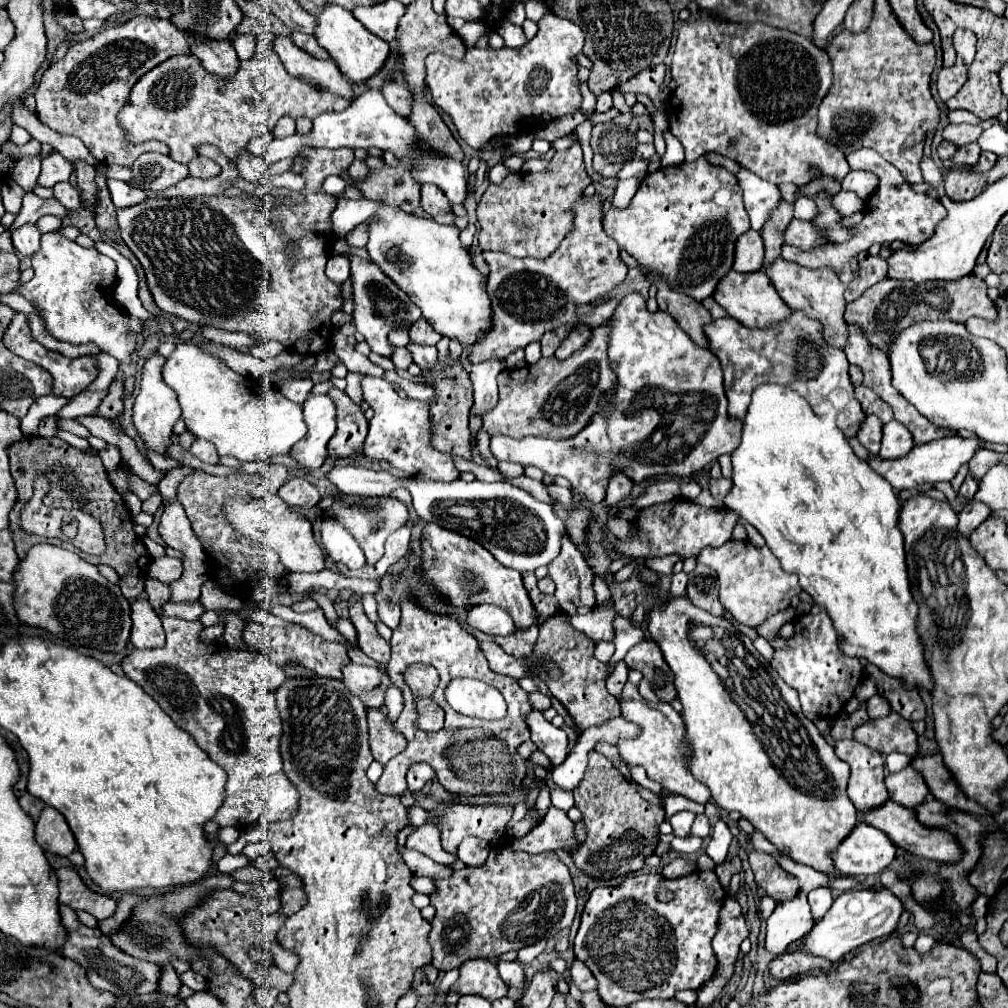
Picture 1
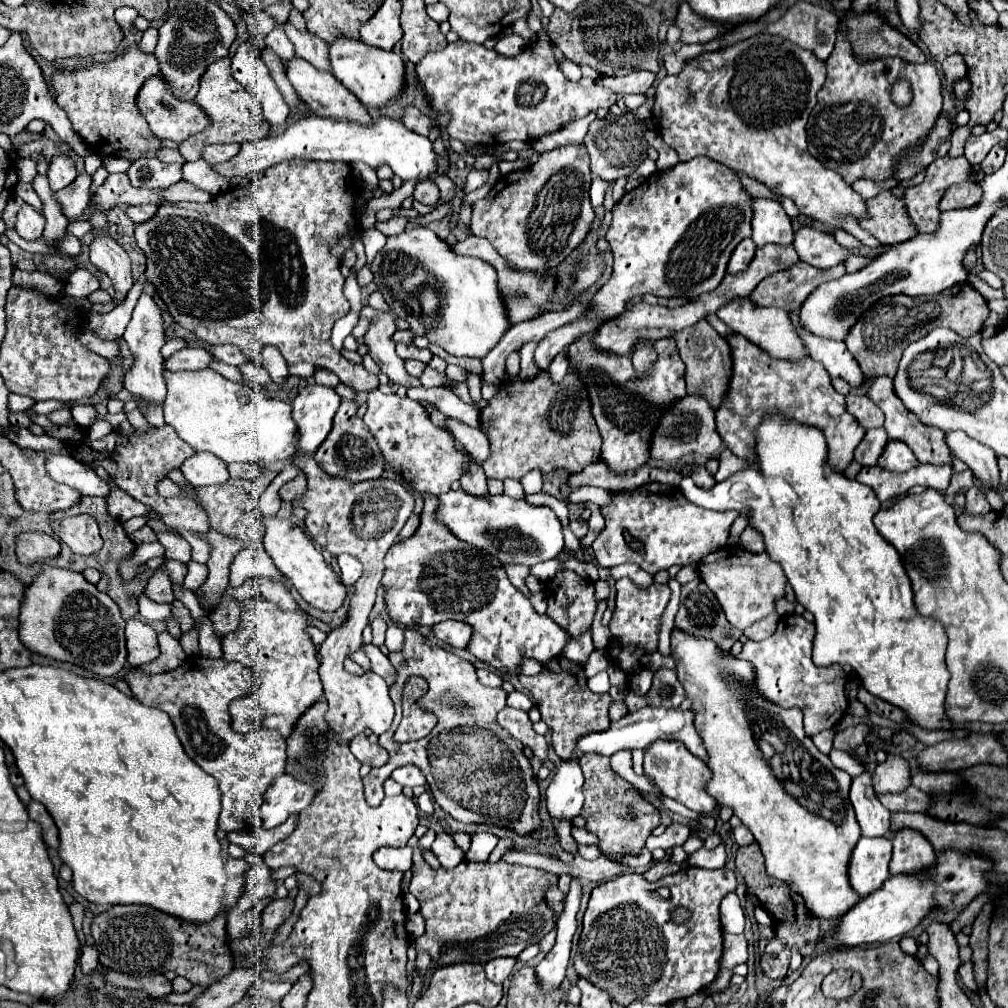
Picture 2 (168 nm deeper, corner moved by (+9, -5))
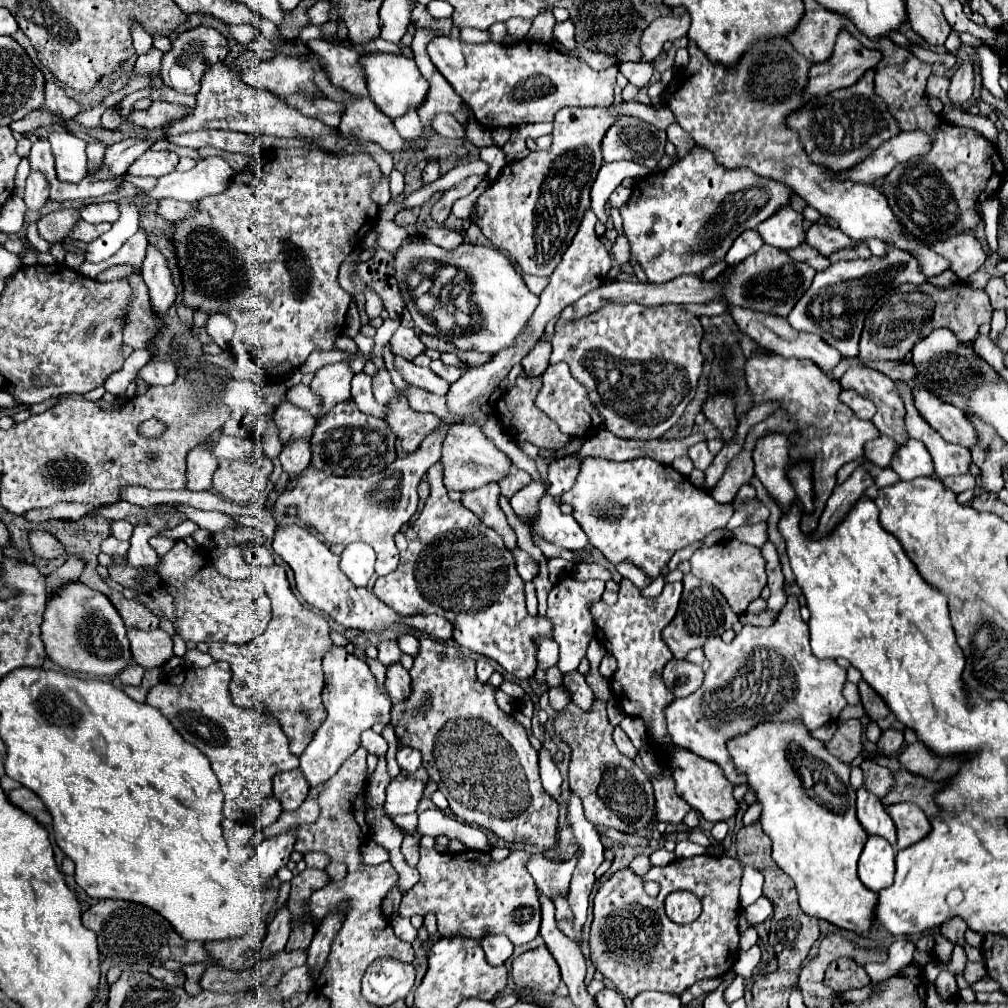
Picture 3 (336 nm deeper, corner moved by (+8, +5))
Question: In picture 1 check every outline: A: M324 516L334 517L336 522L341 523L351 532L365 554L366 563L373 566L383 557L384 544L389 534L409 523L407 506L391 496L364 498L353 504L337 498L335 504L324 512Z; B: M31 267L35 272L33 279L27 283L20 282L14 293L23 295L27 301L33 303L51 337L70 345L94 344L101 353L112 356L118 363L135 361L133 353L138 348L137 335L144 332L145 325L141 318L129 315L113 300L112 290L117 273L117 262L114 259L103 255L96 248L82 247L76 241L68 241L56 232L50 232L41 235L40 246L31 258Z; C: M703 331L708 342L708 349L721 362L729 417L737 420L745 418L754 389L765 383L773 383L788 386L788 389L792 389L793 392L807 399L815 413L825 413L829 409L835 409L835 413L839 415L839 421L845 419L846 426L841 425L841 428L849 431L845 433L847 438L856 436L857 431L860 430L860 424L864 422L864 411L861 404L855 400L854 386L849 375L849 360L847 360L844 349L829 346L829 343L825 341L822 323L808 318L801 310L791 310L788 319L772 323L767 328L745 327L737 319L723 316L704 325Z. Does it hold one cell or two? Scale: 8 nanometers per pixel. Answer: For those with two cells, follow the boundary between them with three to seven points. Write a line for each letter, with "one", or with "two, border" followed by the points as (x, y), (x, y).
A: one
B: one
C: one

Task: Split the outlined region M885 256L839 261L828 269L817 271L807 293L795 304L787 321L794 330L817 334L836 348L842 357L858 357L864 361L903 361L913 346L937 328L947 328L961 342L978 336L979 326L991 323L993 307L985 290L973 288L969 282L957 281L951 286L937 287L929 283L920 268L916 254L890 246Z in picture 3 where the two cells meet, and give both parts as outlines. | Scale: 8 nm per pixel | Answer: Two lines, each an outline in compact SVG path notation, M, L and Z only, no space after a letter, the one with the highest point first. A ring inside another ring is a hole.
M890 246L885 256L839 261L828 269L817 271L807 293L795 304L787 321L794 330L817 334L827 344L836 348L842 357L858 357L859 339L866 314L883 295L901 284L924 284L926 274L920 268L916 254Z
M957 281L951 286L937 287L934 284L925 282L924 284L901 284L894 290L882 296L875 302L873 308L866 314L864 328L858 345L858 358L864 361L903 361L911 352L913 346L920 342L922 338L937 328L947 328L956 334L957 339L961 342L971 342L978 336L979 326L991 323L993 315L990 299L985 290L973 288L969 282Z

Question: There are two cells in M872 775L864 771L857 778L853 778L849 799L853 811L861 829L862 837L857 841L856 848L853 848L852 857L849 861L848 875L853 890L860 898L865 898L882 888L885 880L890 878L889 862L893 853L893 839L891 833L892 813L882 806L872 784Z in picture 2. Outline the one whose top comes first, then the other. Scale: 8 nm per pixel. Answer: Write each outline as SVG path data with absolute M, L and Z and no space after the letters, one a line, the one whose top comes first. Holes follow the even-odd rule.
M864 771L853 778L849 799L861 829L862 837L885 838L892 836L892 813L882 806L872 784L872 775Z
M892 836L885 838L860 837L853 848L848 875L853 890L865 898L882 888L890 878L889 862L893 853Z

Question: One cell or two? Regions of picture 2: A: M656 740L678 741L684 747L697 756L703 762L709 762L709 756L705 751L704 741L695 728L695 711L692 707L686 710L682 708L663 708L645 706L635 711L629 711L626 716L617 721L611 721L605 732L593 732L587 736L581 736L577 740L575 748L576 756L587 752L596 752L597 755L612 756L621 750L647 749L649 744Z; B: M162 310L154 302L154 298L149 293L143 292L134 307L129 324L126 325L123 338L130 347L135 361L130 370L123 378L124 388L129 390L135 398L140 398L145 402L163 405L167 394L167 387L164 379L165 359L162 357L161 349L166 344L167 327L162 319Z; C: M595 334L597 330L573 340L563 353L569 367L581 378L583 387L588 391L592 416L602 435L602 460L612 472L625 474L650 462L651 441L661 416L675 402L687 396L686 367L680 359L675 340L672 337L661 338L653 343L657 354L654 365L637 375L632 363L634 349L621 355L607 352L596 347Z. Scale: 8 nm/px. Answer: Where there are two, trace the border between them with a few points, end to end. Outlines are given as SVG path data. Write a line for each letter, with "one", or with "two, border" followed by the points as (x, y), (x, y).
A: one
B: one
C: one

